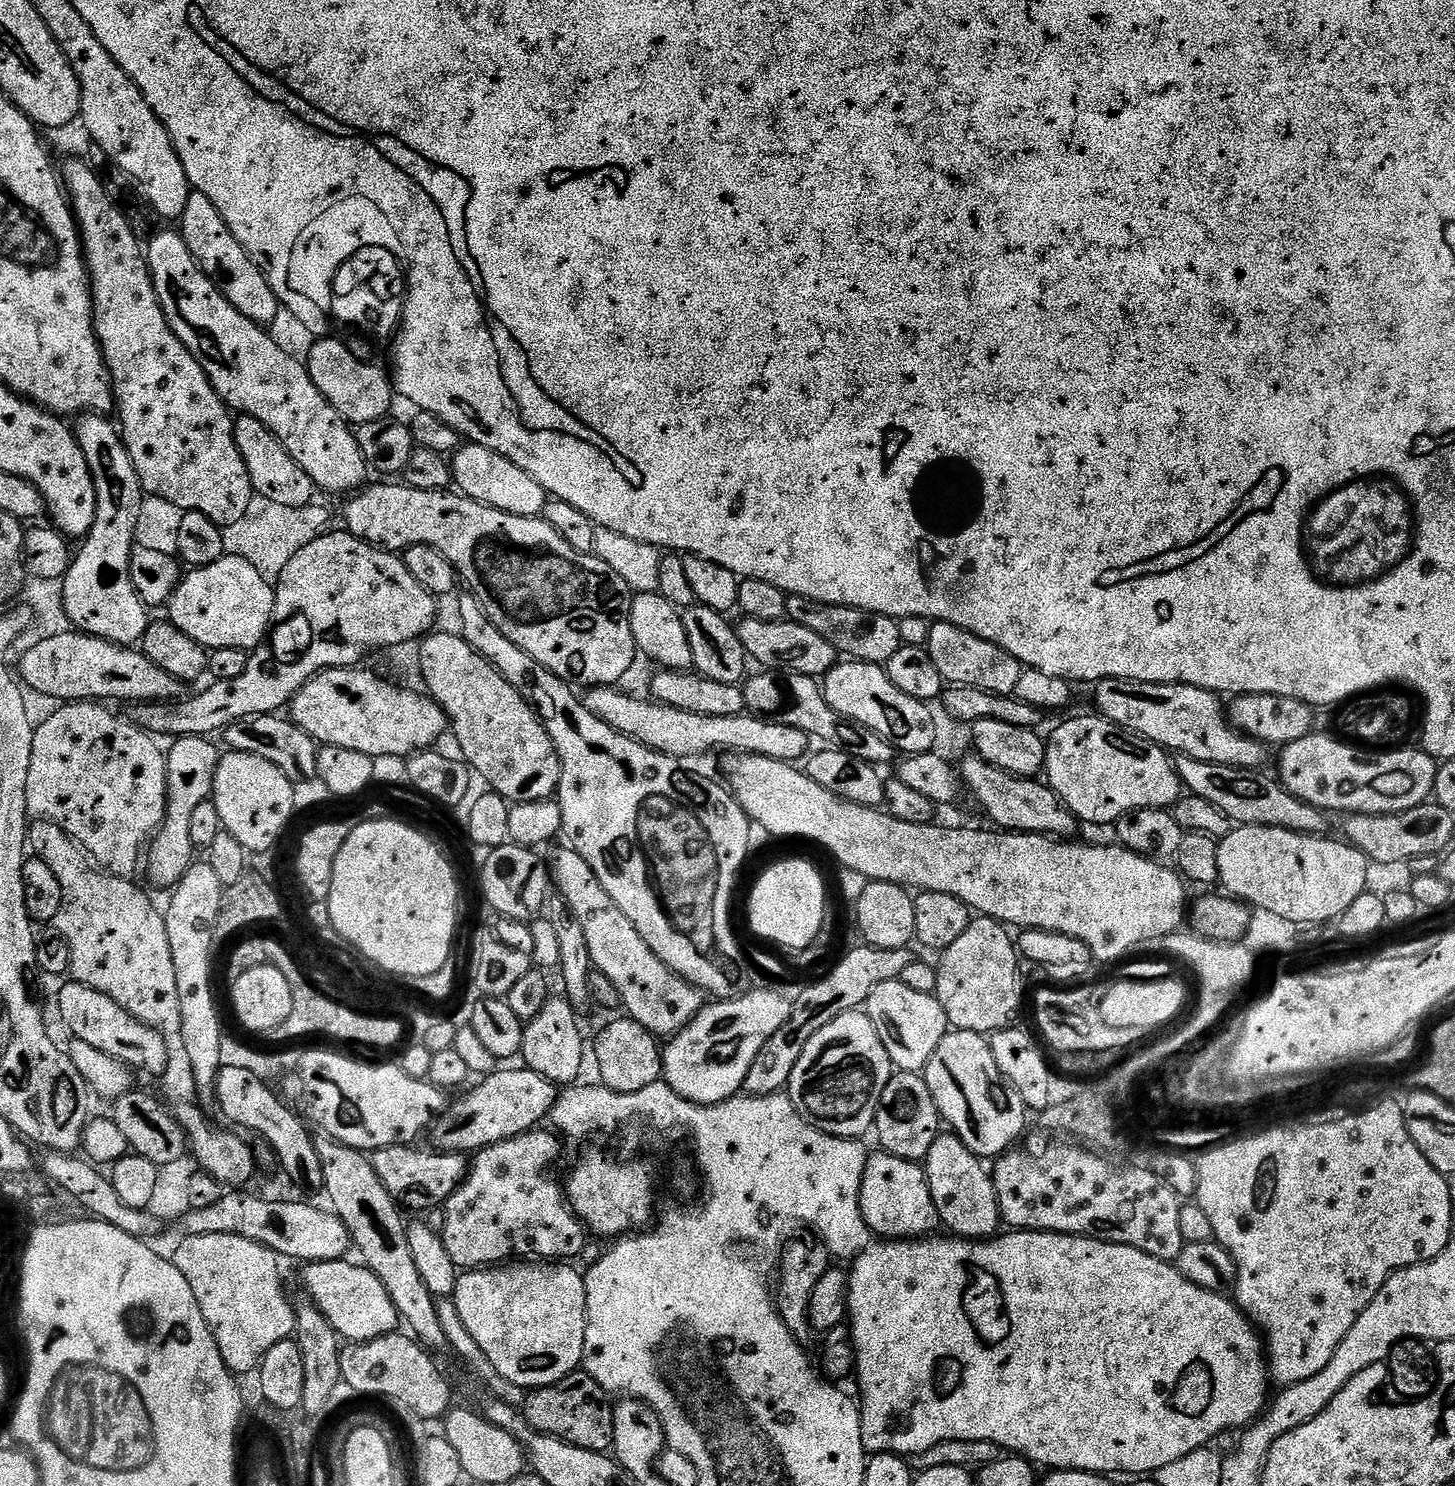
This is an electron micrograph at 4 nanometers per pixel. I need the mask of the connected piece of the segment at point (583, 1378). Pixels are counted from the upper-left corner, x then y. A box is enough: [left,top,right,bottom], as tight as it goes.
[522,1370,614,1453]

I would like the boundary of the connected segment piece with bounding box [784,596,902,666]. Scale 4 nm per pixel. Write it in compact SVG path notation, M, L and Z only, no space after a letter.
M788 596L785 617L798 626L806 626L806 630L814 630L821 638L826 638L830 646L841 657L848 660L860 660L863 664L886 666L894 654L902 647L900 621L895 616L883 616L877 612L864 612L861 608L823 604L810 598Z

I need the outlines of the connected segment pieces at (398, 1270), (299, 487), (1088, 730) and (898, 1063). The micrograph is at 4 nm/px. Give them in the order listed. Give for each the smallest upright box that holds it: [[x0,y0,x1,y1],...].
[[315,1134,447,1351],[234,415,314,508],[1043,714,1182,826],[866,979,950,1072]]

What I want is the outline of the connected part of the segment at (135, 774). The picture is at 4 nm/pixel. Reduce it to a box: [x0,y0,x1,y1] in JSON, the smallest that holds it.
[26,702,168,878]

